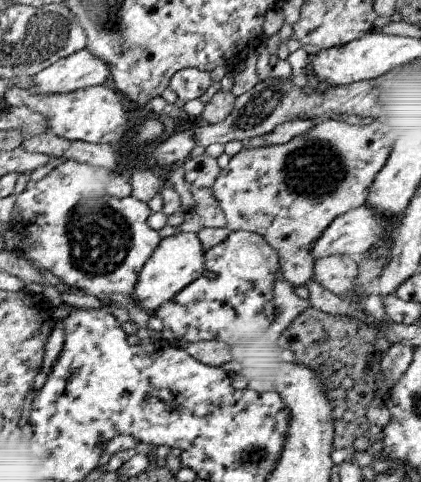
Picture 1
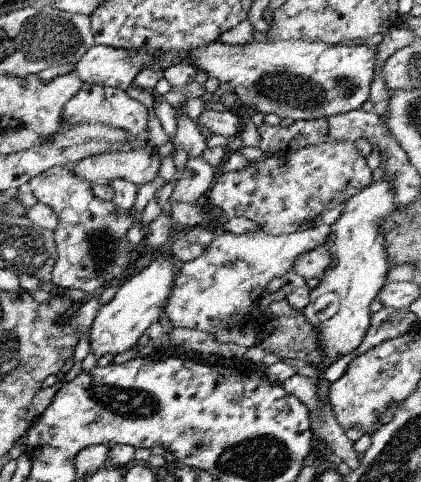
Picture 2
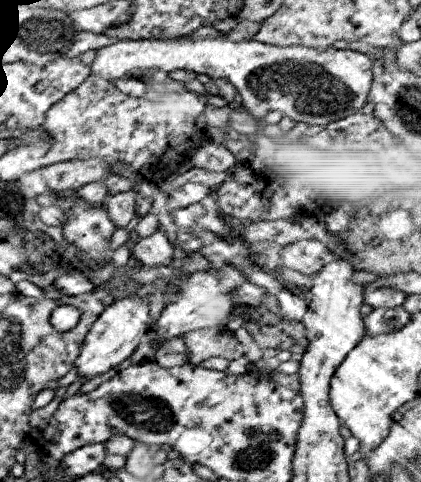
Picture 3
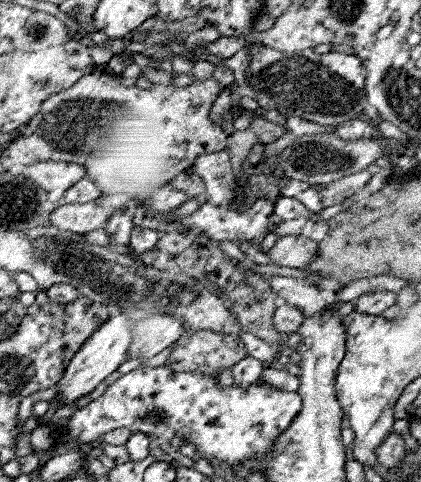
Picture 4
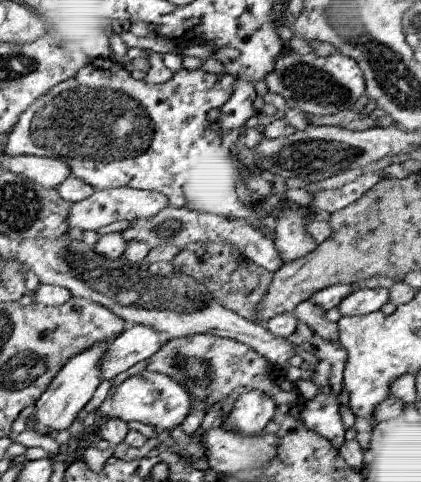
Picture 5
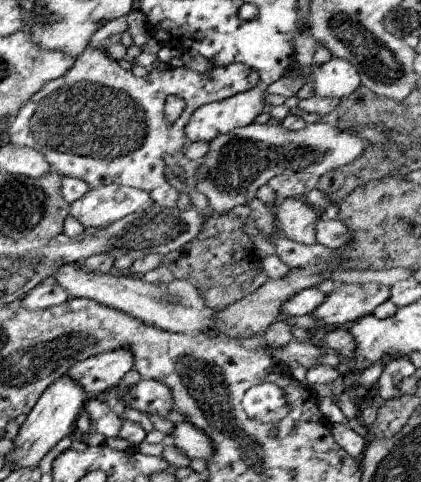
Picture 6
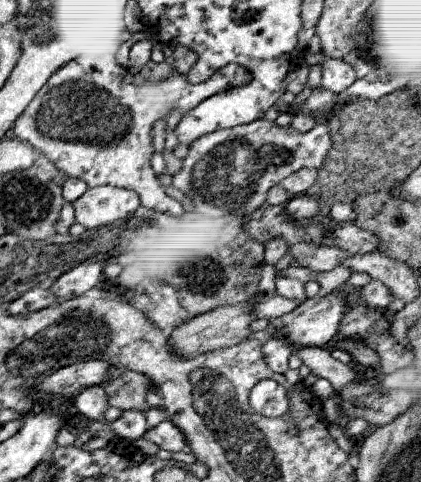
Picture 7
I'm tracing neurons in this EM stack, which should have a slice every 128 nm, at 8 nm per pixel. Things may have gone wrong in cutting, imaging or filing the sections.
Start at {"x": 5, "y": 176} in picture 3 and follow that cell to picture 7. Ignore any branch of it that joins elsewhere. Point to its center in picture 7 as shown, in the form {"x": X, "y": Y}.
{"x": 93, "y": 123}

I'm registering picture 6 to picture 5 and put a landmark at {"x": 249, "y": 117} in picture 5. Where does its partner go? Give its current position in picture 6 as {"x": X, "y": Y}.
{"x": 249, "y": 117}

